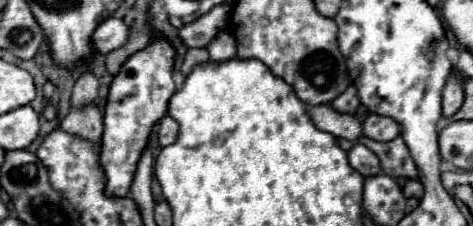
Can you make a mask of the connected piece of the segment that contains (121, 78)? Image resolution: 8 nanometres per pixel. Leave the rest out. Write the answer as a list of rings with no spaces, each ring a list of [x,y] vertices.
[[[168,38],[152,40],[144,50],[132,54],[114,76],[106,114],[104,114],[104,136],[100,150],[100,166],[106,176],[104,194],[110,198],[124,198],[130,192],[130,184],[136,172],[138,158],[148,142],[148,136],[158,120],[166,116],[166,106],[176,92],[172,70],[176,50]]]

